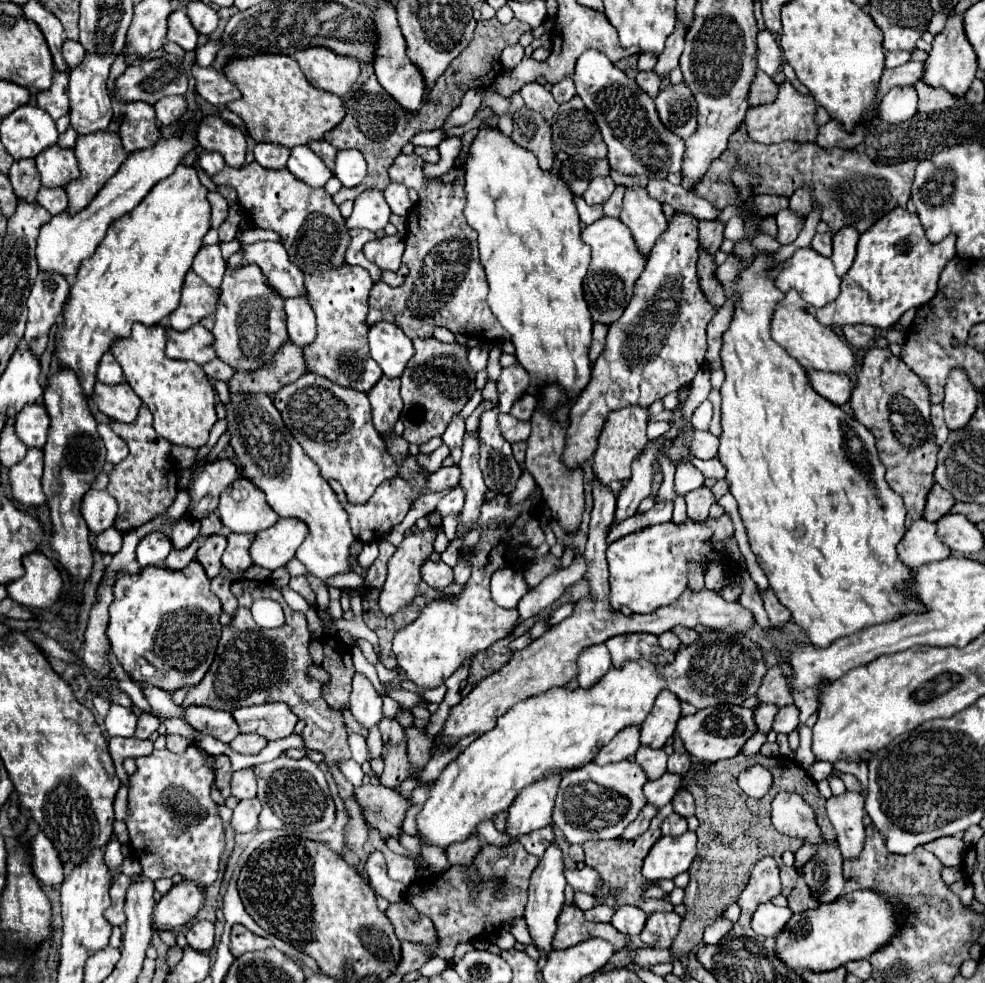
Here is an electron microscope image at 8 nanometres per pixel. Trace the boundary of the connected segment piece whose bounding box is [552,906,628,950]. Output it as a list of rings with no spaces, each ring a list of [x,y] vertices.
[[[564,906],[560,916],[558,916],[558,928],[552,940],[552,948],[570,948],[586,938],[598,936],[608,940],[616,950],[626,946],[628,936],[622,936],[614,930],[612,924],[594,924],[584,918],[584,912],[578,906]]]

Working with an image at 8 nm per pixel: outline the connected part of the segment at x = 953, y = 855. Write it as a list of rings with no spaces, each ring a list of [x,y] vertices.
[[[936,838],[924,844],[924,848],[938,856],[944,866],[960,866],[966,856],[966,844],[960,838]]]

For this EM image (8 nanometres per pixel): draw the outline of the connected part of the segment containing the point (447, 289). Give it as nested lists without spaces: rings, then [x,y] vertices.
[[[400,154],[390,166],[390,180],[414,188],[420,194],[418,204],[408,216],[406,250],[402,262],[410,268],[406,282],[398,288],[376,282],[370,292],[368,324],[380,320],[396,322],[410,340],[432,338],[436,328],[448,328],[452,334],[468,334],[484,342],[510,340],[486,304],[488,280],[480,264],[476,232],[466,224],[464,206],[464,168],[450,168],[442,178],[426,182],[422,174],[422,158],[418,154]]]

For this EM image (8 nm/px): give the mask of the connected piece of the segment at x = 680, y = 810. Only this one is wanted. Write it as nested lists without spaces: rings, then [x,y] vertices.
[[[682,790],[674,796],[674,812],[688,818],[688,816],[694,816],[694,798],[688,790]]]

